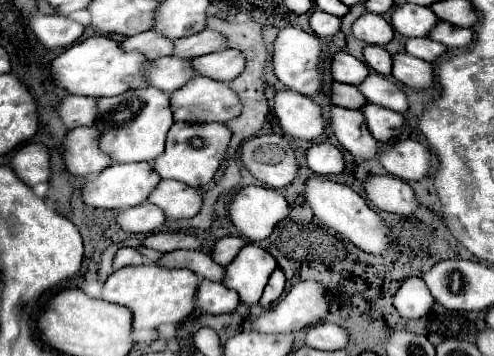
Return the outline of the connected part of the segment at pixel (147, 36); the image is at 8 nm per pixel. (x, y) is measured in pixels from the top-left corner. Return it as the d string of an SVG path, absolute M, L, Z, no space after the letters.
M144 31L144 33L138 33L138 35L126 37L122 41L122 49L124 51L138 51L138 53L146 55L148 59L158 59L158 57L170 55L172 41L162 39L160 35L154 35L154 31Z

